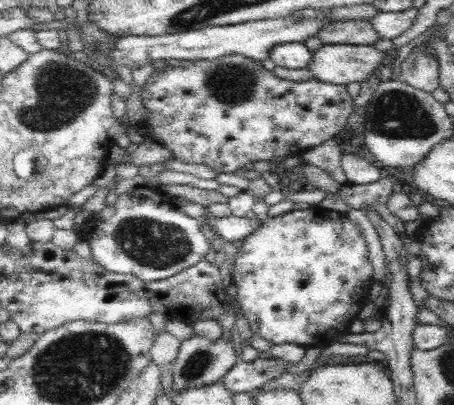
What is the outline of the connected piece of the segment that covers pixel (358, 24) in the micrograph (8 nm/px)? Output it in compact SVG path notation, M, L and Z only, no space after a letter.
M331 20L319 32L322 44L351 43L357 46L374 45L379 33L368 20Z

